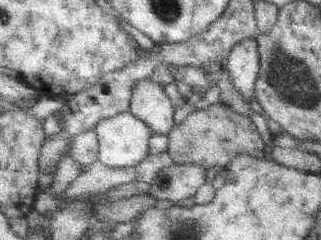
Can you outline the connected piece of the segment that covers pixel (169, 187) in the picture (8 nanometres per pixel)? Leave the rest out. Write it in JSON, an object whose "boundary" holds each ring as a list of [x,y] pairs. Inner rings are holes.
{"boundary":[[[187,163],[185,165],[174,164],[171,167],[160,170],[158,177],[151,183],[150,193],[159,200],[172,200],[175,203],[185,198],[193,198],[203,184],[207,184],[207,169],[199,163]]]}

